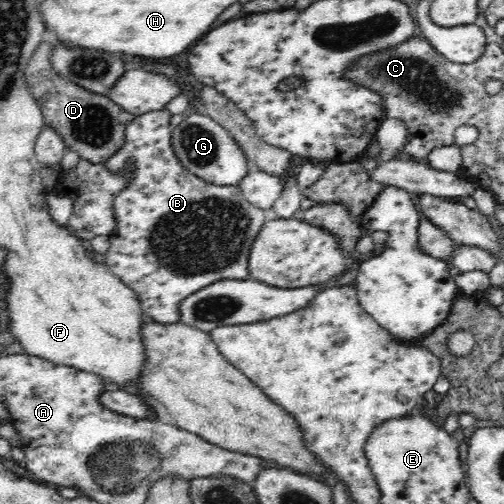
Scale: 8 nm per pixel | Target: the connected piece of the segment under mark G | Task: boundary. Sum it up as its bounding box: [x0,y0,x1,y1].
[171,113,252,185]

